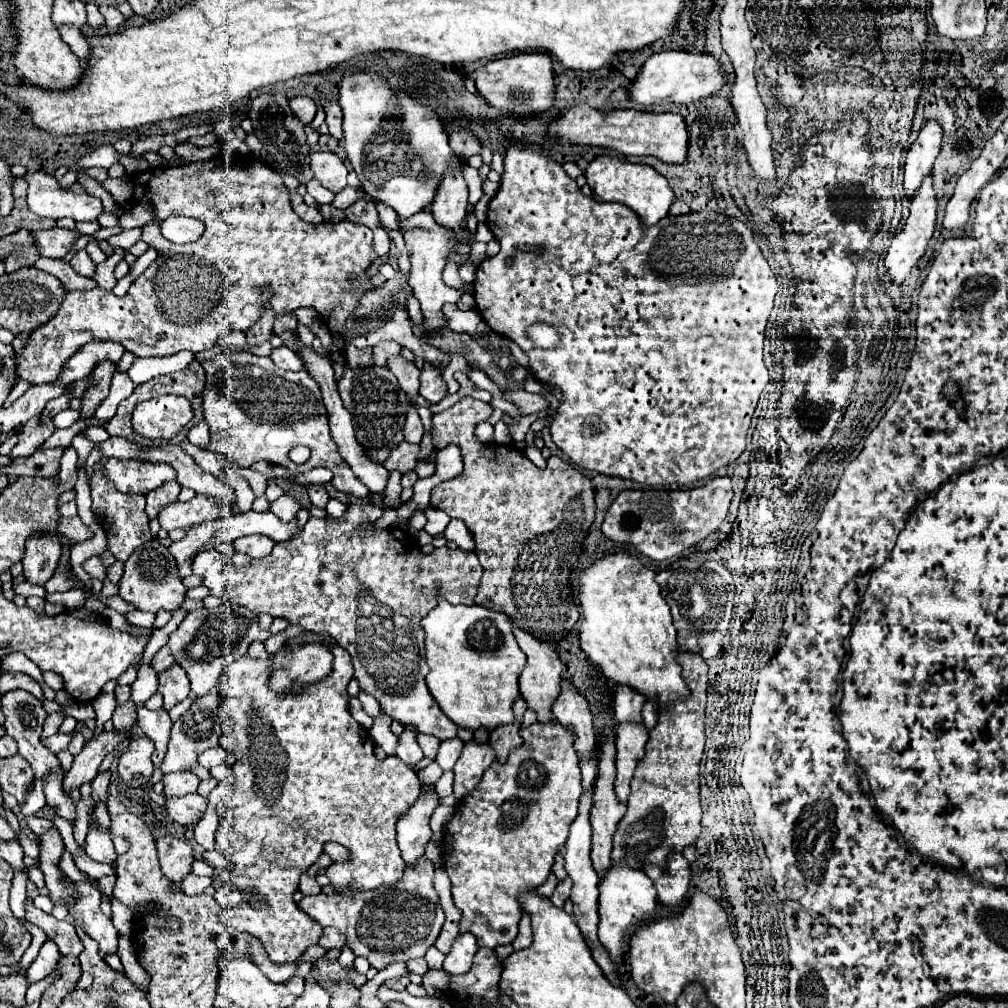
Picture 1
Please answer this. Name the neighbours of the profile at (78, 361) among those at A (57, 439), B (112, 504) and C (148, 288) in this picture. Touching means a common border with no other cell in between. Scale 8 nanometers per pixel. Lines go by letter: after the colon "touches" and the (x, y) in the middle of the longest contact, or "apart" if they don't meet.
A: apart
B: apart
C: touches (86, 344)

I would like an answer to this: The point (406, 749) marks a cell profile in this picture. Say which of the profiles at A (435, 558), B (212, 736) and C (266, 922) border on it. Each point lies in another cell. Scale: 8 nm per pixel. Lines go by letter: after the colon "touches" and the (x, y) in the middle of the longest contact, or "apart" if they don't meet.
A: touches (412, 727)
B: apart
C: touches (403, 761)

